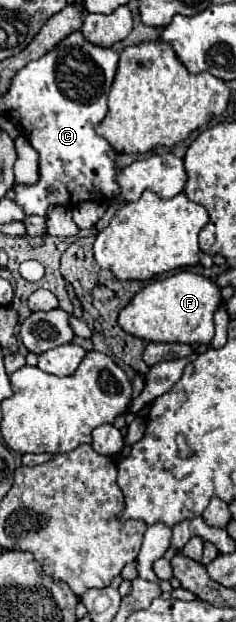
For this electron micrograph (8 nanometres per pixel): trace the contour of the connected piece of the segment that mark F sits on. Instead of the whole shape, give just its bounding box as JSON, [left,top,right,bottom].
[118,272,220,344]

